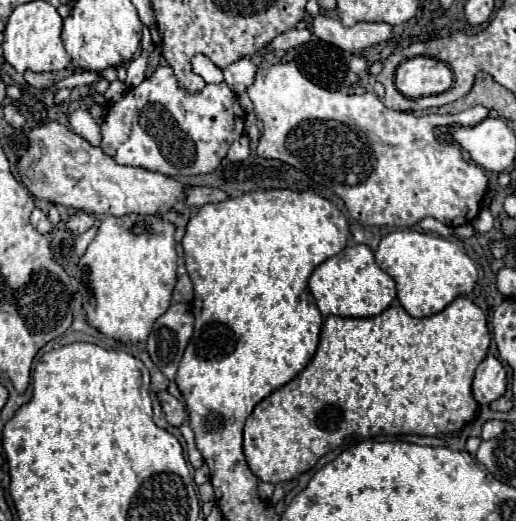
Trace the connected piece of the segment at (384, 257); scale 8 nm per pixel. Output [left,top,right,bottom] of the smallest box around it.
[376,229,478,317]

